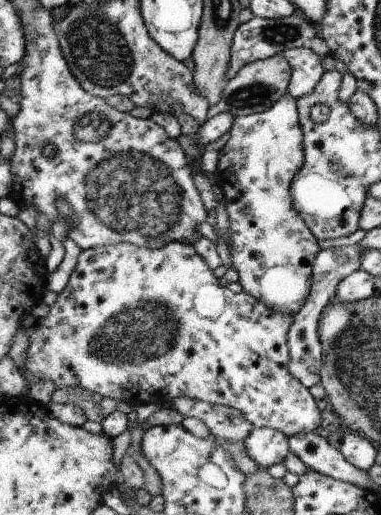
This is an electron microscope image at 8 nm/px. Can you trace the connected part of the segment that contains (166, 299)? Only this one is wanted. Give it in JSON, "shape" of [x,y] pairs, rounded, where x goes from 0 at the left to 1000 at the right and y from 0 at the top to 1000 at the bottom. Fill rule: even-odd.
{"shape":[[[459,468],[423,482],[375,482],[349,472],[234,482],[213,493],[207,517],[186,538],[181,555],[155,565],[150,584],[131,598],[118,617],[97,617],[97,645],[79,654],[76,703],[66,715],[55,715],[55,722],[76,738],[81,755],[113,738],[118,742],[139,738],[150,757],[181,750],[215,750],[273,771],[297,773],[307,783],[323,779],[354,790],[367,784],[428,784],[467,771],[501,771],[541,783],[627,794],[627,800],[640,800],[646,814],[667,823],[667,831],[730,833],[751,841],[759,850],[785,839],[832,839],[840,833],[843,798],[832,790],[829,775],[803,748],[780,738],[761,720],[764,693],[761,674],[753,668],[753,645],[772,627],[772,614],[727,606],[719,598],[701,598],[688,583],[659,575],[659,569],[635,565],[627,571],[612,571],[598,557],[585,559],[575,544],[559,536],[549,515],[517,493],[501,472]]]}

